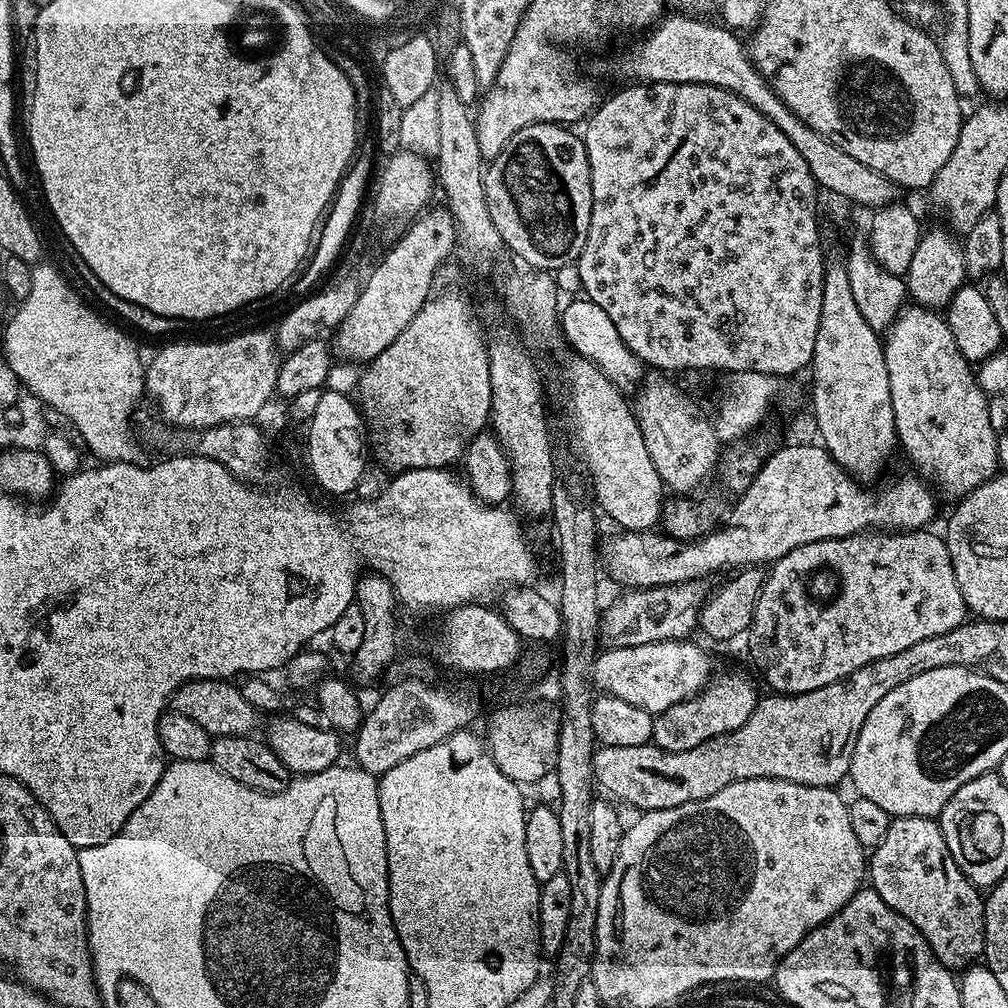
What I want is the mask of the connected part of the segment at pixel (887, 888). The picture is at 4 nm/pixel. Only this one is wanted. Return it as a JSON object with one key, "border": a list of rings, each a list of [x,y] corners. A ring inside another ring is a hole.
{"border":[[[897,816],[892,821],[886,838],[877,848],[871,849],[870,863],[866,868],[870,877],[870,887],[902,918],[910,921],[922,934],[930,950],[942,962],[942,966],[953,970],[963,970],[977,963],[984,954],[984,896],[981,889],[970,883],[966,874],[954,862],[950,846],[942,834],[939,823],[927,816]]]}

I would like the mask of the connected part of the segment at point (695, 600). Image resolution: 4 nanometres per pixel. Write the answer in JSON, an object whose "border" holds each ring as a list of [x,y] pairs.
{"border":[[[690,580],[685,584],[668,584],[657,588],[637,588],[625,591],[612,605],[603,609],[598,636],[607,647],[646,646],[667,640],[686,640],[697,631],[700,607],[706,599],[704,580]]]}

